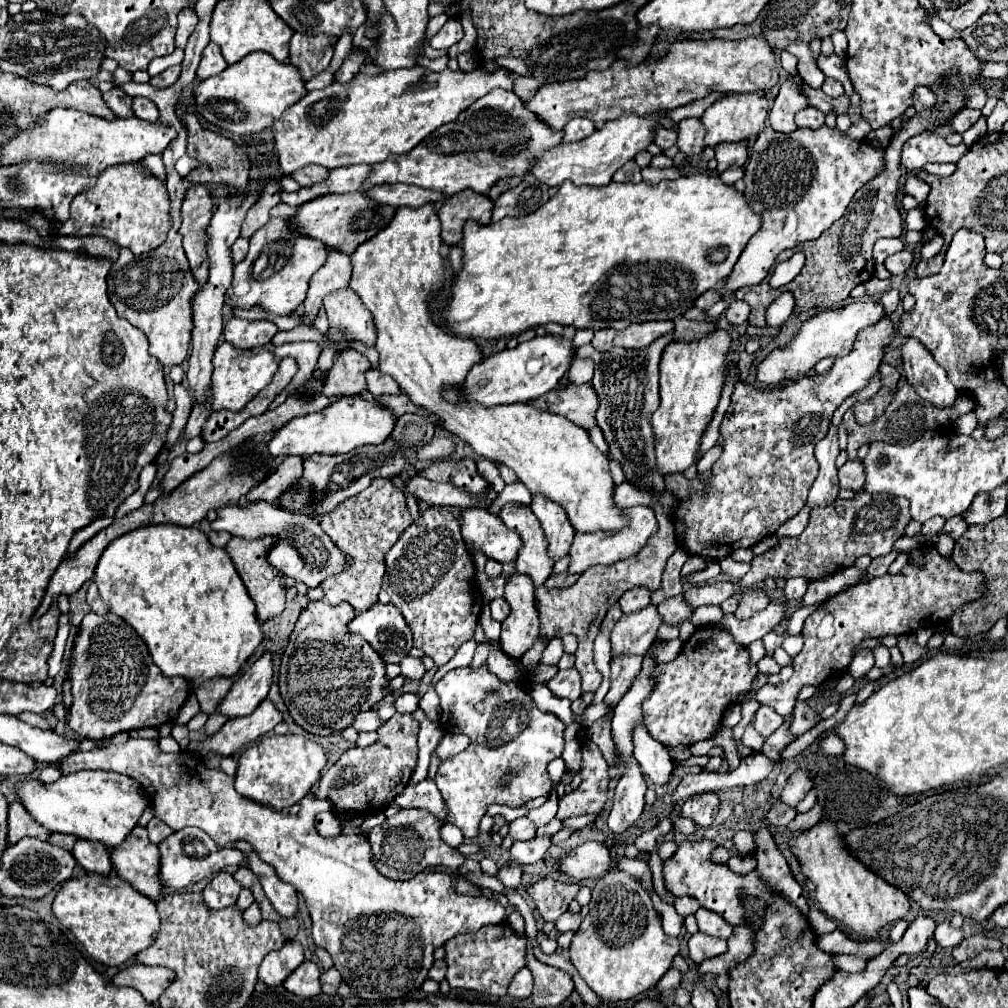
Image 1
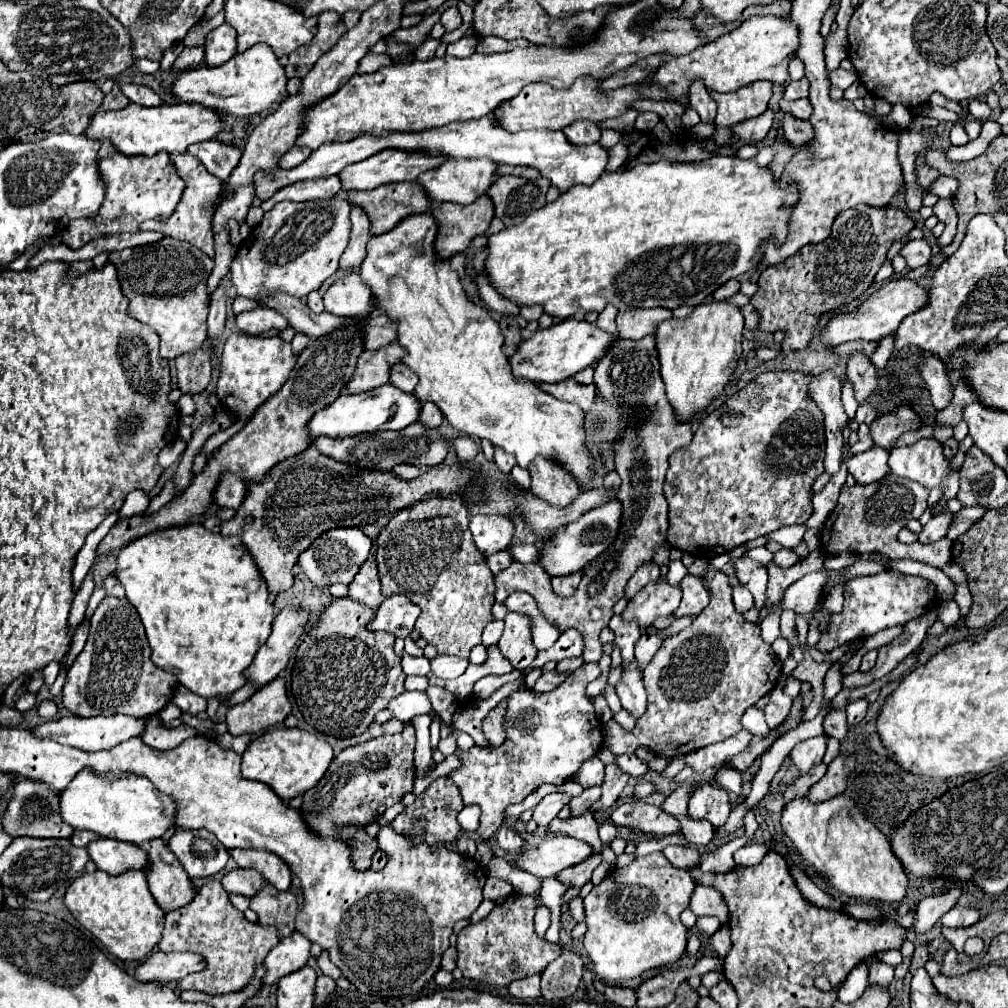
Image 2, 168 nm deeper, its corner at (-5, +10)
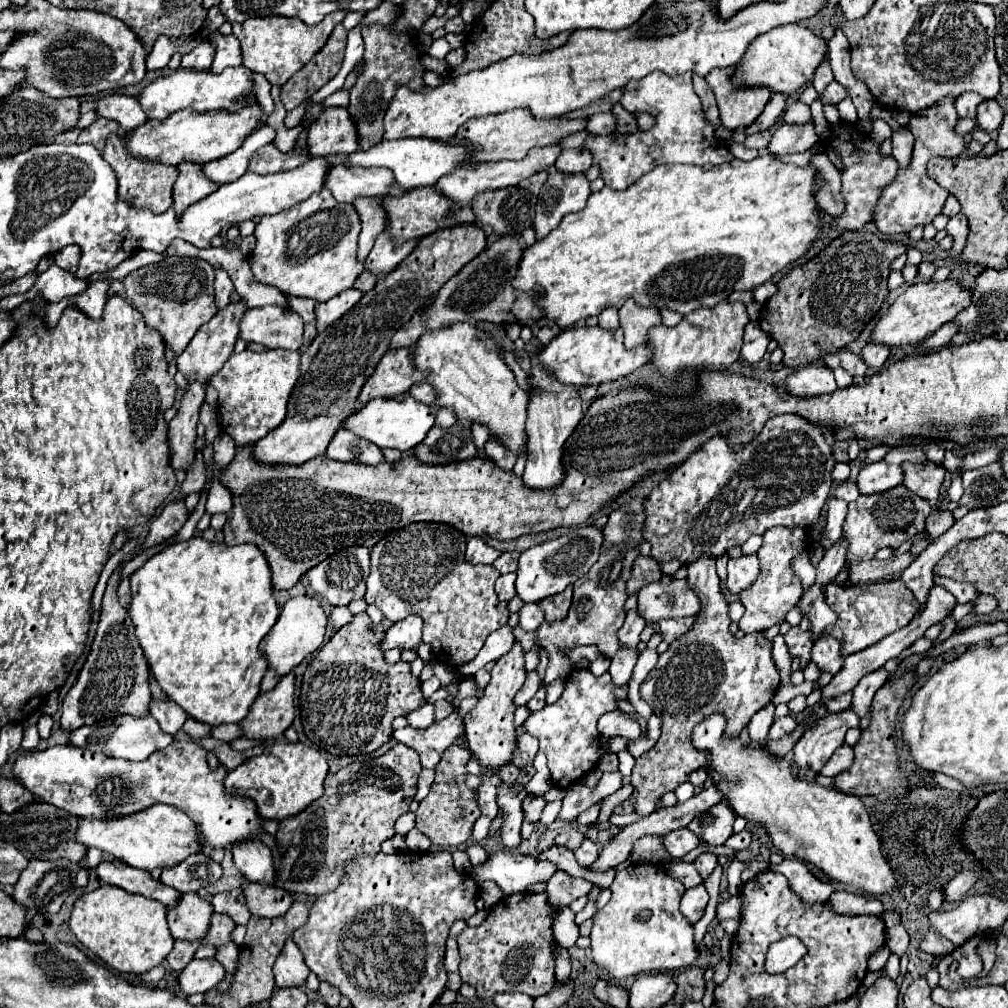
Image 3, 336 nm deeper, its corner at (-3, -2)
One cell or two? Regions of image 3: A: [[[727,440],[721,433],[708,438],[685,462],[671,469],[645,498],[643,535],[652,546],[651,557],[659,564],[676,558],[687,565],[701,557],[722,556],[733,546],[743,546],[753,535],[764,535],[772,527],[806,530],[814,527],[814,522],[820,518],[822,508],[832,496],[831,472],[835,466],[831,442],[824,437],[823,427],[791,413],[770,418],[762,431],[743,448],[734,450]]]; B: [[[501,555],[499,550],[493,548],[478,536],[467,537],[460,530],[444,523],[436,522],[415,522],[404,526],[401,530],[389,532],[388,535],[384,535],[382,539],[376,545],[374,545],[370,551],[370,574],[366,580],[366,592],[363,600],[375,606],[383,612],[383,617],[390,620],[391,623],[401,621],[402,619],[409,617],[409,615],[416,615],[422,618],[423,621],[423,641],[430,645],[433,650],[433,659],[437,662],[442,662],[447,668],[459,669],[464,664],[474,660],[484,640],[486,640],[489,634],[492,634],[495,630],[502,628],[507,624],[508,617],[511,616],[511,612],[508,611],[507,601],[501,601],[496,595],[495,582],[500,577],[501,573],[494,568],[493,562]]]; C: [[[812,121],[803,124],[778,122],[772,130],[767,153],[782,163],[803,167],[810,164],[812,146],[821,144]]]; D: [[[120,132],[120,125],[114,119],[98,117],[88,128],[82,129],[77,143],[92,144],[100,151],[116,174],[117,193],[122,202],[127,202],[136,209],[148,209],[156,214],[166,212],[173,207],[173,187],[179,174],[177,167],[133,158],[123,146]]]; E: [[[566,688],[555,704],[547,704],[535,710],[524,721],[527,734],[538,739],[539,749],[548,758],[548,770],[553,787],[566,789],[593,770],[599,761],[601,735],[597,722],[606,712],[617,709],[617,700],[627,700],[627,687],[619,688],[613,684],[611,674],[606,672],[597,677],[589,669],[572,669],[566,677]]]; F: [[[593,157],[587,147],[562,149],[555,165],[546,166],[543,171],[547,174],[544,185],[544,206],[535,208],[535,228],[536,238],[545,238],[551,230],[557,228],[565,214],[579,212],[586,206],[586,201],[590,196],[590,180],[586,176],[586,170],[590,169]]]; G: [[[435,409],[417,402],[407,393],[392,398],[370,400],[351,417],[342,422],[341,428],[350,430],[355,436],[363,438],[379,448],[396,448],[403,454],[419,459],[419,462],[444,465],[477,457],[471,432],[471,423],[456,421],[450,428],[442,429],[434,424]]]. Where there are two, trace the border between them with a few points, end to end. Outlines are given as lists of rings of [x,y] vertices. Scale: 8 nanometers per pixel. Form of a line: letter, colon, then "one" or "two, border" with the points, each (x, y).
A: one
B: two, border (468, 538), (464, 549), (464, 557), (471, 563), (492, 565)
C: two, border (809, 151), (776, 154), (774, 156)
D: two, border (119, 134), (111, 133), (105, 139), (101, 153)
E: one
F: two, border (555, 164), (563, 172), (585, 173)
G: two, border (434, 424), (421, 439), (407, 453)

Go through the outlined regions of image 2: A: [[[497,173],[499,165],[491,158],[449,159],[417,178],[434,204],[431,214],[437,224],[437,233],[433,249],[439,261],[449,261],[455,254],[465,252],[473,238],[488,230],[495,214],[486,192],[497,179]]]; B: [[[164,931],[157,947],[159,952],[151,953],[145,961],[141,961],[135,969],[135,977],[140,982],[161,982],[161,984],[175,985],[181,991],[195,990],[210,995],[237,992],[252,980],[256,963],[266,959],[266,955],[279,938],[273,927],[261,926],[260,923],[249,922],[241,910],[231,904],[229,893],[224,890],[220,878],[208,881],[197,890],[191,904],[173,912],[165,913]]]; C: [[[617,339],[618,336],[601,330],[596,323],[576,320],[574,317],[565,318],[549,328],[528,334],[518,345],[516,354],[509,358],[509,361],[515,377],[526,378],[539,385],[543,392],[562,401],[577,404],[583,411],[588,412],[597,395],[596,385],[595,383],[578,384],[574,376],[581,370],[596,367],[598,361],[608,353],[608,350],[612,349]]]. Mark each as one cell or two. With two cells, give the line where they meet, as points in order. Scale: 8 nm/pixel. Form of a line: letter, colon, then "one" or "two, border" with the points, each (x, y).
A: two, border (485, 194), (482, 193), (466, 205), (452, 201), (434, 204)
B: two, border (160, 951), (193, 951), (200, 953), (206, 960), (203, 969), (189, 973), (175, 985)
C: two, border (573, 377), (555, 382), (542, 382), (539, 385)

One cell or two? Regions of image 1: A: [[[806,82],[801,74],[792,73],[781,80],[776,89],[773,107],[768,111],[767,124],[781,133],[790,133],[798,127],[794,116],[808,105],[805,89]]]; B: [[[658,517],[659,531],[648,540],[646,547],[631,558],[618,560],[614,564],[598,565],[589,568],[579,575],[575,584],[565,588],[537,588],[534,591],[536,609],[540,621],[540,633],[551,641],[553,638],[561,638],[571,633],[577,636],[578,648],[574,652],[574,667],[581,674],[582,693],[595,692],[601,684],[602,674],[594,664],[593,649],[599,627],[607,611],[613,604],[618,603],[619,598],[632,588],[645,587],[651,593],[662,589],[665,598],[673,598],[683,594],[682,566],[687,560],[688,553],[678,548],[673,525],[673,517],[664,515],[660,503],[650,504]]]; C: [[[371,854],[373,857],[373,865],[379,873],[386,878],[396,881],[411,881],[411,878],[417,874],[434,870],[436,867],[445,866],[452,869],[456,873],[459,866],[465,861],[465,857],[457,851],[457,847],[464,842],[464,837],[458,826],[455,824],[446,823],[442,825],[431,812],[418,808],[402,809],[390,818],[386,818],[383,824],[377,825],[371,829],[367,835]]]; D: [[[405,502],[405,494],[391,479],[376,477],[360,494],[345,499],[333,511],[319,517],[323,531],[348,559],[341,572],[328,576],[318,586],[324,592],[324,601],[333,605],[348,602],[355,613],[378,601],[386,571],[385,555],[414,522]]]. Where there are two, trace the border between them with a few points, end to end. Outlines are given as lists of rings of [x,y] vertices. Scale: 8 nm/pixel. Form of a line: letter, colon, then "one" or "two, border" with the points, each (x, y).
A: one
B: two, border (677, 547), (664, 564), (665, 566), (660, 577), (661, 588)
C: two, border (442, 825), (439, 828), (440, 837), (455, 849)
D: one

